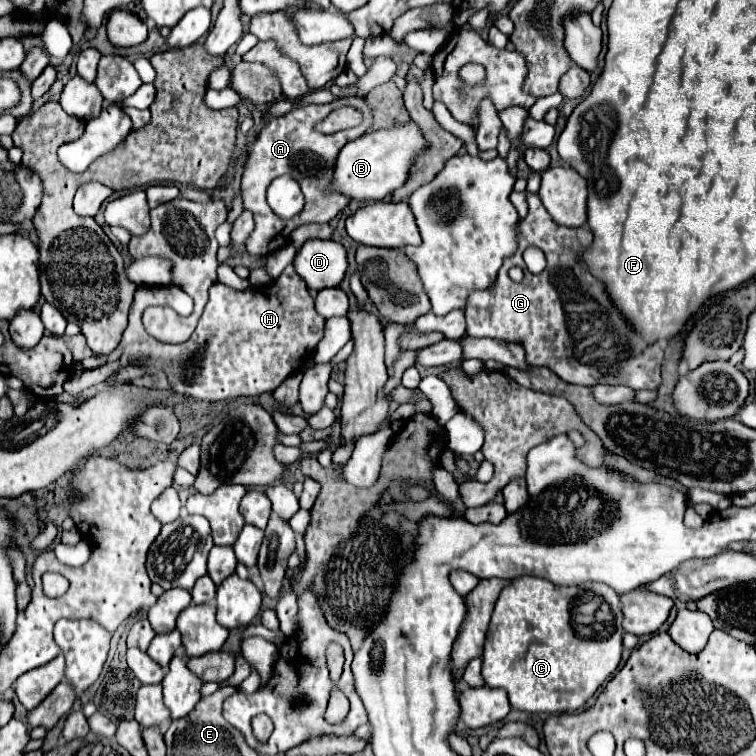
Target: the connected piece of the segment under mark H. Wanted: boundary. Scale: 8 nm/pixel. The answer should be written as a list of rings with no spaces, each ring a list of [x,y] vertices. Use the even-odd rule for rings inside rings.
[[[288,265],[270,289],[256,289],[256,293],[236,291],[224,283],[214,283],[210,287],[210,299],[204,307],[196,331],[188,341],[180,345],[162,343],[144,331],[142,313],[150,306],[169,306],[178,314],[188,316],[193,311],[193,300],[175,285],[138,287],[130,309],[130,323],[120,341],[120,347],[124,349],[120,357],[122,369],[112,375],[112,381],[134,383],[140,387],[166,387],[178,395],[190,395],[194,399],[204,399],[204,401],[224,401],[224,399],[236,399],[240,395],[256,397],[274,391],[286,377],[300,371],[298,361],[302,359],[302,355],[306,359],[322,341],[324,323],[326,323],[326,319],[318,315],[314,299],[308,293],[304,279],[294,271],[294,265]]]

